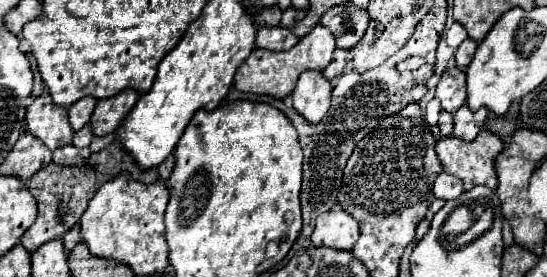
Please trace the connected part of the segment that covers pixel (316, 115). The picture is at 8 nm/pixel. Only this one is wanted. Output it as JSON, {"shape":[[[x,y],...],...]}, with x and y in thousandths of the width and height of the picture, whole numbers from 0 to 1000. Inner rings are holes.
{"shape":[[[554,256],[536,336],[536,386],[565,437],[583,444],[601,386],[605,300],[590,278],[587,256]]]}

